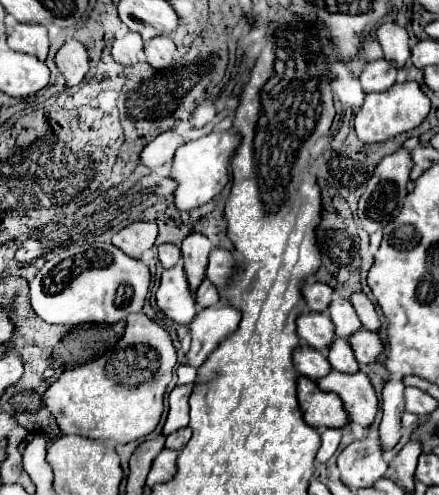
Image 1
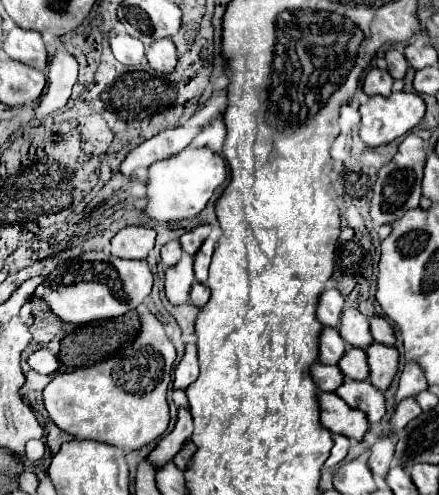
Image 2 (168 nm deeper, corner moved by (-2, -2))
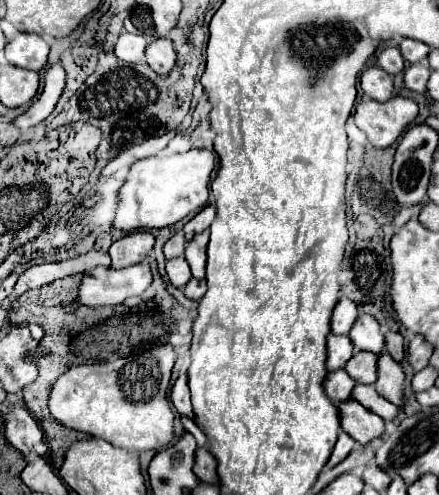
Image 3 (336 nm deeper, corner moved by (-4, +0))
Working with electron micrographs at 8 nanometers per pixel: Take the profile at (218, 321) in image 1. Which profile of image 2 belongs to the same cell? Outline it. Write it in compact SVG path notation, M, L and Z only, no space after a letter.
M188 343L184 349L184 355L180 363L176 365L176 379L174 389L186 389L198 375L198 355L196 355L196 343Z

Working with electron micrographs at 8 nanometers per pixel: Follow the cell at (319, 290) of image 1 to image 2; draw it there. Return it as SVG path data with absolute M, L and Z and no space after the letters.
M326 289L320 295L318 309L316 309L316 317L318 317L318 321L322 325L338 327L342 307L344 307L344 297L338 293L338 289Z

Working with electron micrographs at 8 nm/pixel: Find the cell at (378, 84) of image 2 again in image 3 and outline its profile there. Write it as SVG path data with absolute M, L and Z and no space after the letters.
M368 67L360 73L360 87L374 101L388 101L394 95L392 77L380 67Z

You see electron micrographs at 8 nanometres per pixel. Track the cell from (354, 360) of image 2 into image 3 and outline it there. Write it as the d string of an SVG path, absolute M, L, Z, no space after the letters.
M360 351L356 353L348 363L346 363L346 373L356 381L364 385L372 385L376 381L376 371L378 371L378 355Z

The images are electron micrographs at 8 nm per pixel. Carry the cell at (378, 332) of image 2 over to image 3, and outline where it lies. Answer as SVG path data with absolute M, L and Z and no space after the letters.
M390 331L386 335L386 351L394 357L394 361L402 361L404 359L404 343L402 343L402 335Z

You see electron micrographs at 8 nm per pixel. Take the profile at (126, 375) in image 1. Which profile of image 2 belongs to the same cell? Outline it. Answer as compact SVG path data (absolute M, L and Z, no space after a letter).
M138 309L138 337L114 357L86 369L56 375L44 389L44 407L50 419L76 439L94 439L124 451L140 449L162 437L170 425L166 391L176 359L164 325L148 311Z

